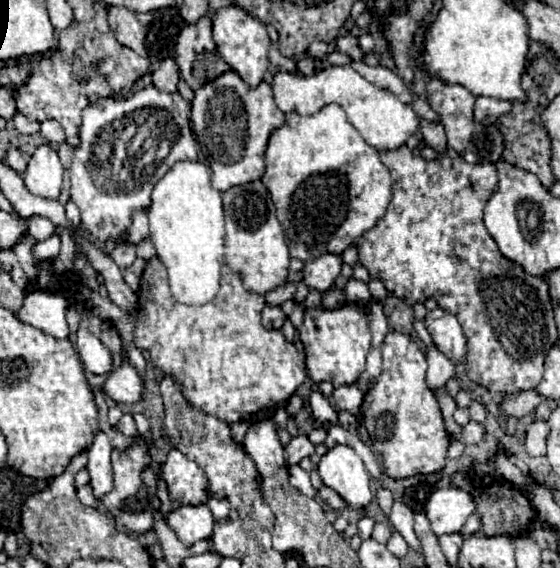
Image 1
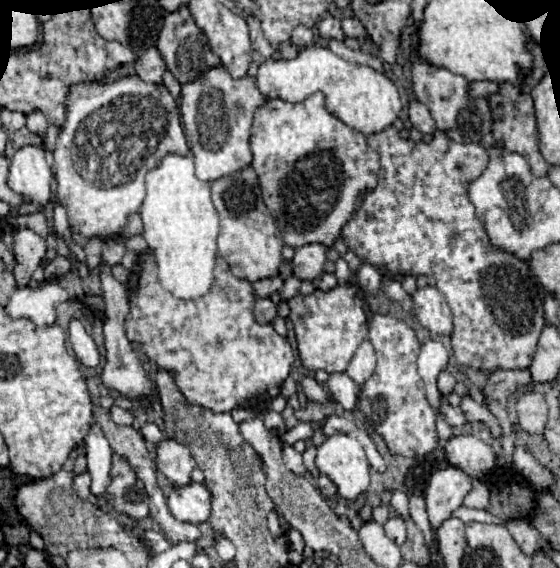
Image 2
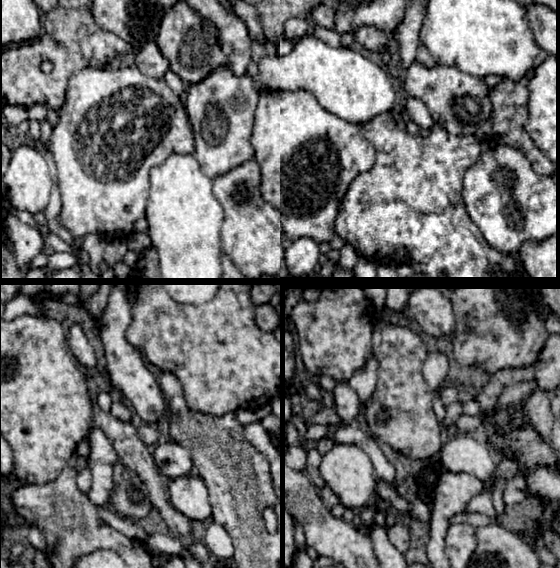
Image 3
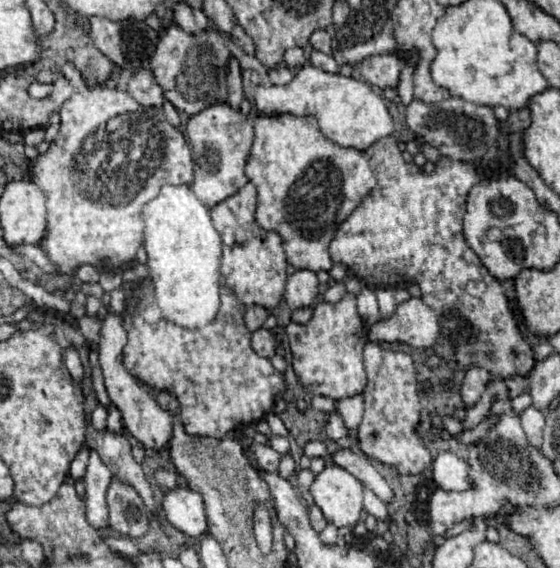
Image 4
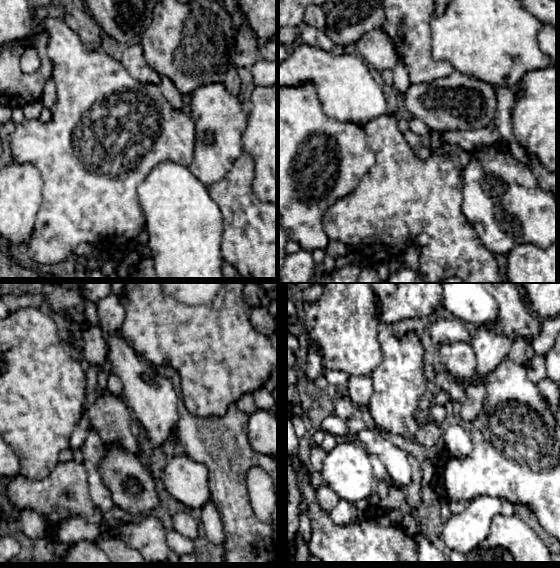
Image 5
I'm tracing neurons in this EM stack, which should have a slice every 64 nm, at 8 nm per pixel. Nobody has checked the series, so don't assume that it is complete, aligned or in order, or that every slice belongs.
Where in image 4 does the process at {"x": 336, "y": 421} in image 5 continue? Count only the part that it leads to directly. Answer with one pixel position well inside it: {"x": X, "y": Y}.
{"x": 313, "y": 449}

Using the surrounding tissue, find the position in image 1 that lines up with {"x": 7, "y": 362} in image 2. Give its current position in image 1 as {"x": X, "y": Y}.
{"x": 14, "y": 368}

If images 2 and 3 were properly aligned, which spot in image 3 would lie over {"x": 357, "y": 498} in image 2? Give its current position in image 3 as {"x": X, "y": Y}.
{"x": 361, "y": 502}

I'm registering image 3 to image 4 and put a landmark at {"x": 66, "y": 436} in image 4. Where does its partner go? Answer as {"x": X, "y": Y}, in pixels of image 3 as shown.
{"x": 71, "y": 418}

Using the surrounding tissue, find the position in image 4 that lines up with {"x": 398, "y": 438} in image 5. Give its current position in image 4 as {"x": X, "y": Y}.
{"x": 386, "y": 466}

